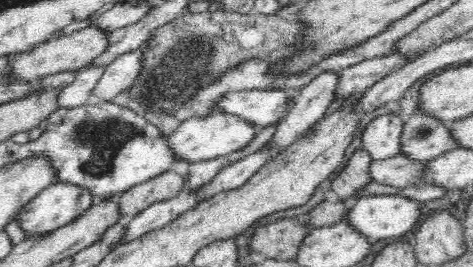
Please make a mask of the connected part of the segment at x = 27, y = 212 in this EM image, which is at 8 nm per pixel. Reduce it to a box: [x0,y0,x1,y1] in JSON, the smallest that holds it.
[16,180,92,237]

